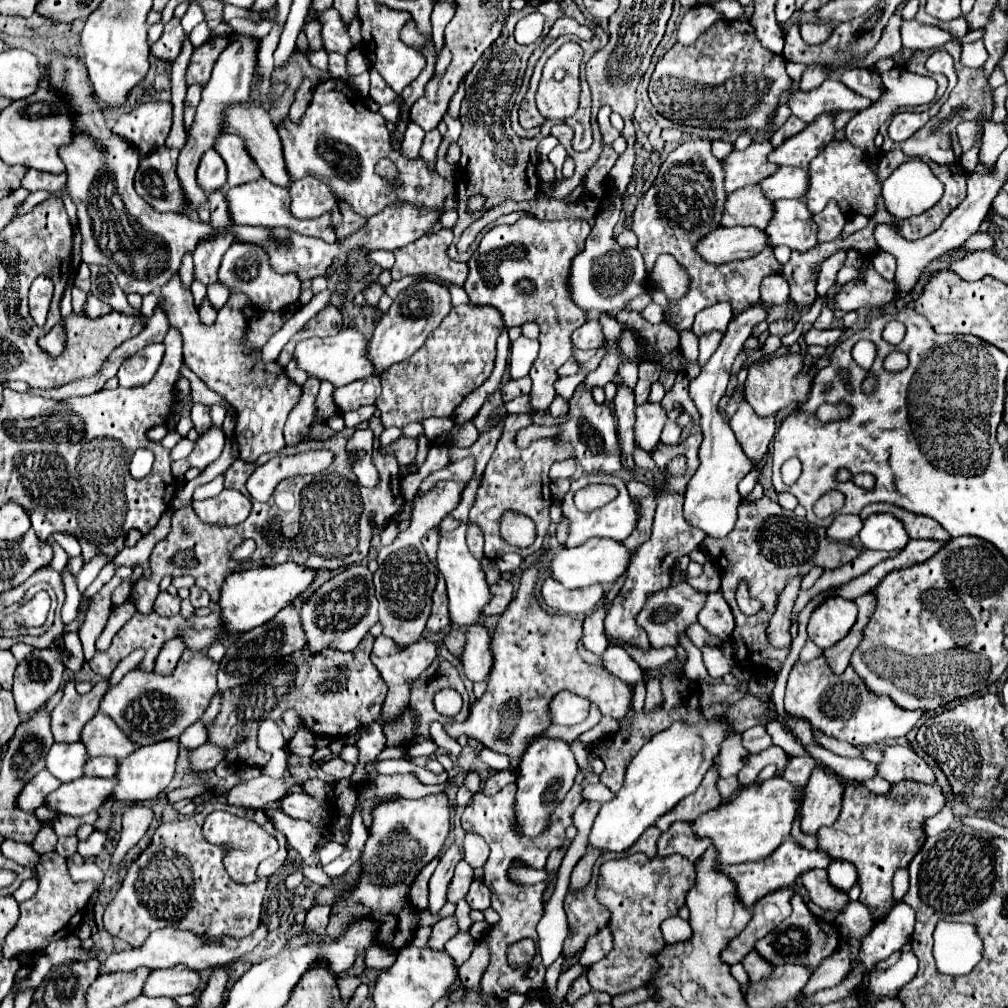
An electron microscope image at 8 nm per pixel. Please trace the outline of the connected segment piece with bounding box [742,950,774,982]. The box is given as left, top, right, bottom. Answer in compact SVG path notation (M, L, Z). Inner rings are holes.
M750 950L750 952L742 958L742 966L744 966L744 970L748 972L750 982L758 982L758 980L762 980L762 978L768 978L770 972L774 970L774 968L772 968L766 960L762 960L762 958L758 956L758 952L754 952L754 950Z

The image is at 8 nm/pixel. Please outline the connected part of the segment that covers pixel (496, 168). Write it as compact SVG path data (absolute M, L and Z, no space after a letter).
M510 10L506 20L504 20L504 32L484 52L484 56L476 62L476 66L466 74L464 86L466 86L466 96L462 100L460 108L460 122L462 122L462 134L458 140L458 146L462 148L462 158L456 164L454 180L456 180L456 196L458 196L458 224L454 226L454 240L458 242L460 234L474 222L474 214L468 212L468 198L474 194L482 194L484 200L484 210L488 204L498 206L504 200L532 200L540 192L538 176L536 176L536 166L538 166L538 154L536 146L544 138L544 134L538 134L538 138L520 138L512 128L510 128L510 112L514 108L514 98L520 90L526 64L530 54L536 50L536 46L542 42L536 40L534 44L520 46L514 40L514 24L526 16L528 10Z

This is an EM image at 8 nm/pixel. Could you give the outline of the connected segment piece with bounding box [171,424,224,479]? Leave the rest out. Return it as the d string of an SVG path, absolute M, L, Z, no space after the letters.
M212 424L204 434L198 436L196 446L188 458L184 458L182 462L172 463L173 476L176 479L184 479L184 475L190 467L200 468L200 470L206 468L212 460L216 460L220 456L222 446L224 446L224 432L222 432L222 428Z

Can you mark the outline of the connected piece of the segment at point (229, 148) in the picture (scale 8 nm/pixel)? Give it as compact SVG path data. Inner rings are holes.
M222 134L214 140L214 150L224 158L228 170L228 186L246 184L262 176L254 160L248 156L244 142L234 134Z

